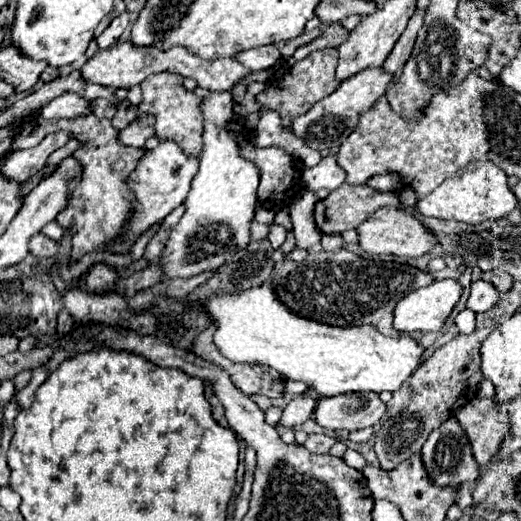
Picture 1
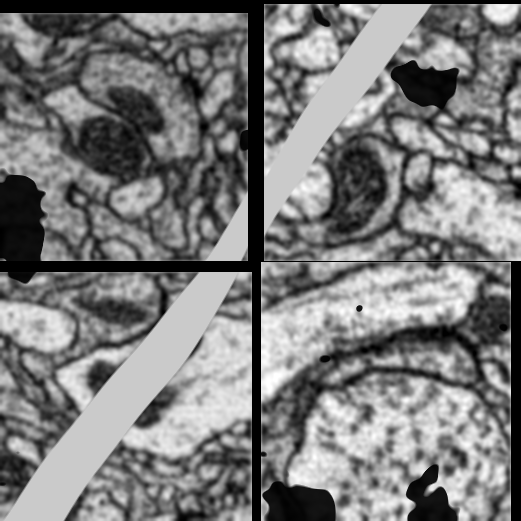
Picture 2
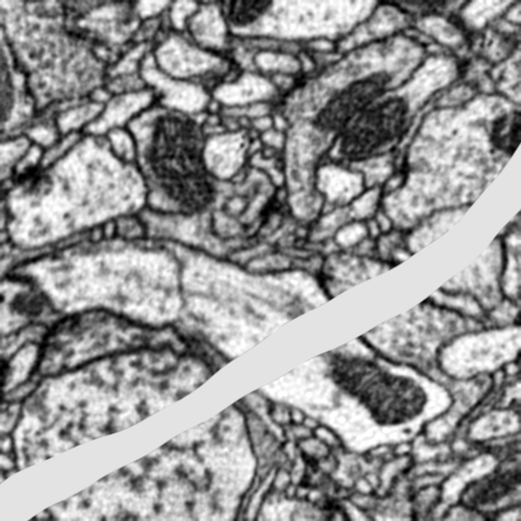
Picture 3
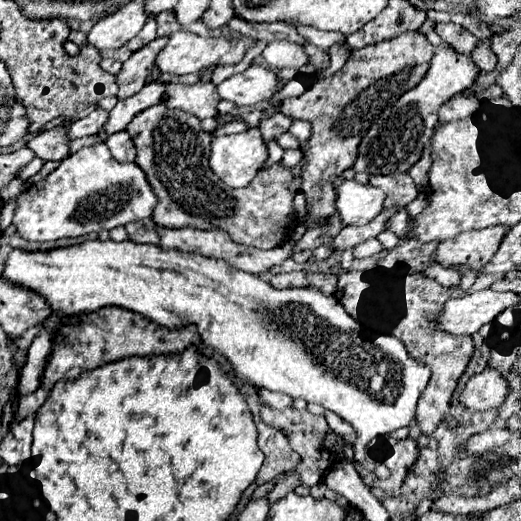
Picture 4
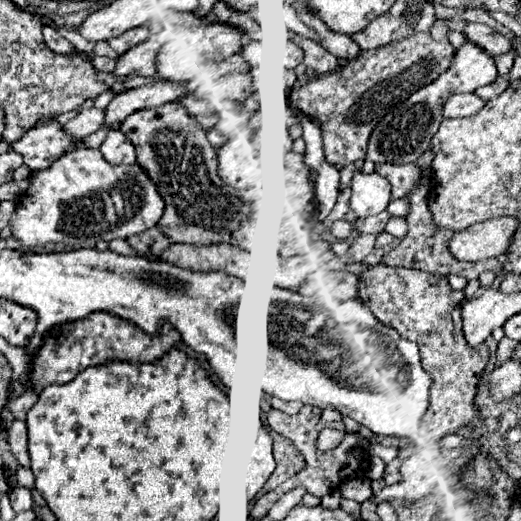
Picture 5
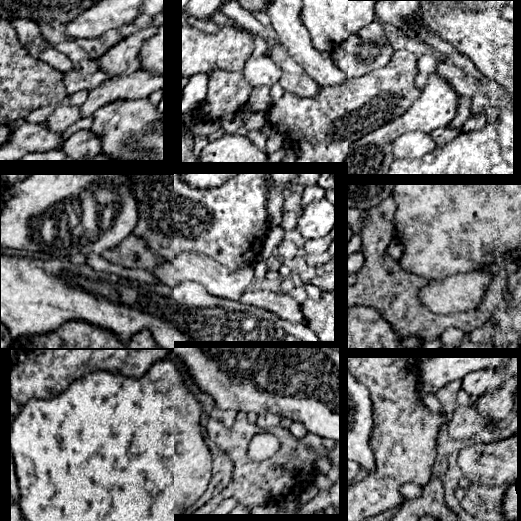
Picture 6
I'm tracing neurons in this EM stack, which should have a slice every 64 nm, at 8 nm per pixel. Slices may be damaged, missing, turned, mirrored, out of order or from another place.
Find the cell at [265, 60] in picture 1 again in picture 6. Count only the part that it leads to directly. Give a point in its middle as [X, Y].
[260, 71]

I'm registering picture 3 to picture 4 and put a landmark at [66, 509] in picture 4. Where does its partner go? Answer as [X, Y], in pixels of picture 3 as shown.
[76, 520]

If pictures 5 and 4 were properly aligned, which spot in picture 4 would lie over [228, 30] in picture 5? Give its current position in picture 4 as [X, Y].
[246, 32]

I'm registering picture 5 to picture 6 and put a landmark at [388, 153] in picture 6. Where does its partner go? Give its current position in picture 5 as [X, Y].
[433, 114]

